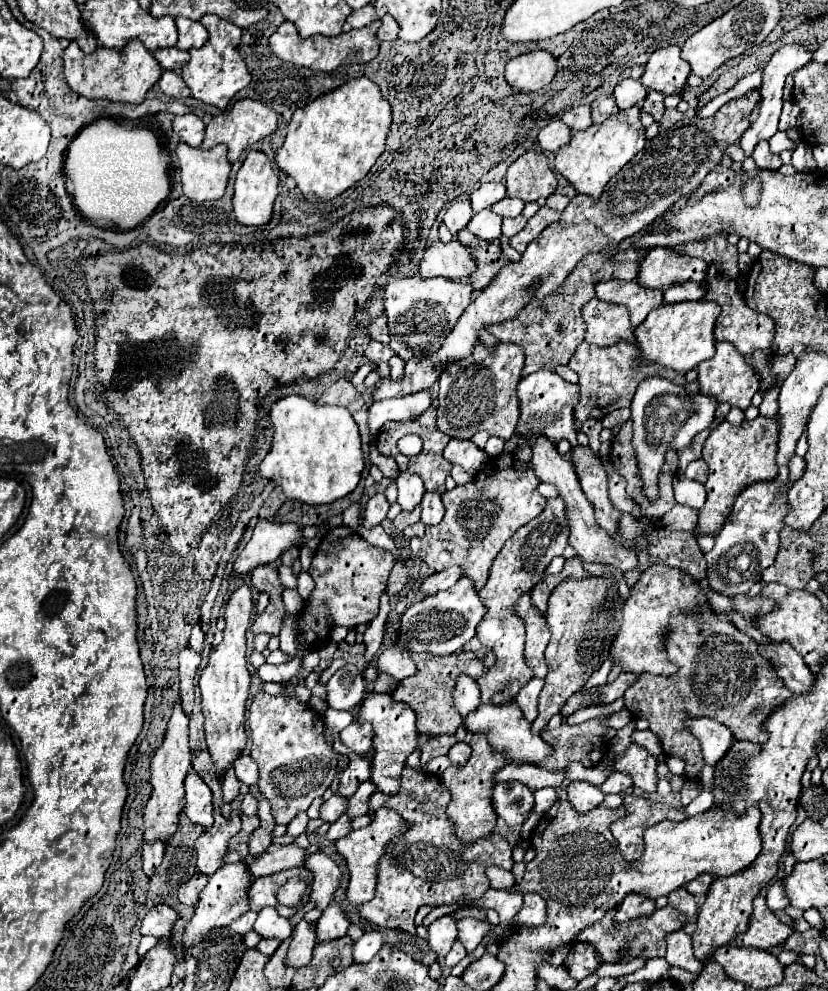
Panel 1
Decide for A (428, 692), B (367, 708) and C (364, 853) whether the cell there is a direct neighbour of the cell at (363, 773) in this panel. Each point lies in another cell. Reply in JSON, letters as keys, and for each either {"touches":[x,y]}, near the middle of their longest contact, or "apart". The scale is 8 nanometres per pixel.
{"A":"apart","B":{"touches":[370,769]},"C":"apart"}

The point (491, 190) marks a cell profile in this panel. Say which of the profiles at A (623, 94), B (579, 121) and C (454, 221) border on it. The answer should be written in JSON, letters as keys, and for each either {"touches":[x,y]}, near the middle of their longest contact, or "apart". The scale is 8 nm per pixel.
{"A":"apart","B":"apart","C":{"touches":[471,206]}}

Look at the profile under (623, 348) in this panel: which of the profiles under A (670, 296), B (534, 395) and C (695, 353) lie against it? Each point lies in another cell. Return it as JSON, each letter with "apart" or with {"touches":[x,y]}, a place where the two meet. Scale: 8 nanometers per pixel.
{"A":"apart","B":{"touches":[578,399]},"C":{"touches":[652,363]}}

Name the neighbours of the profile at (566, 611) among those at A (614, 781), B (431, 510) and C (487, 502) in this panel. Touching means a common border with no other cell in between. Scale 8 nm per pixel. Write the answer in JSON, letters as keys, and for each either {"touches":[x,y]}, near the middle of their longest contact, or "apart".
{"A":"apart","B":"apart","C":"apart"}

